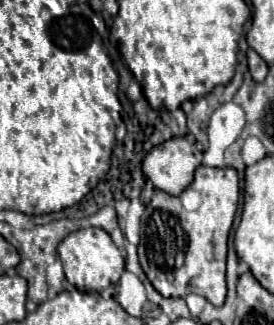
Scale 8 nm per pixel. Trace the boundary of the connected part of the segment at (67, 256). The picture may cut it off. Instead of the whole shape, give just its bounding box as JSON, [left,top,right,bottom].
[57,228,125,292]

